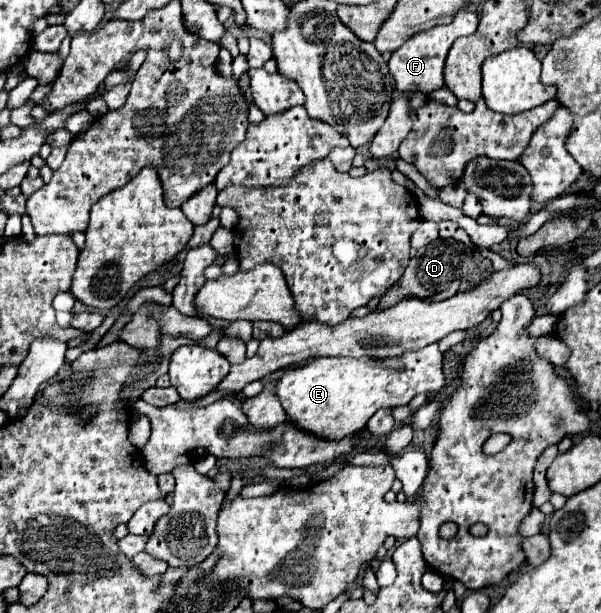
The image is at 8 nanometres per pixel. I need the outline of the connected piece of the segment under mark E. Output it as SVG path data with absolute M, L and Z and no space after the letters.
M428 345L402 359L352 359L318 357L310 363L288 369L274 387L288 419L302 431L320 439L340 441L360 433L378 409L408 405L418 393L438 393L444 387L442 353L438 345Z

